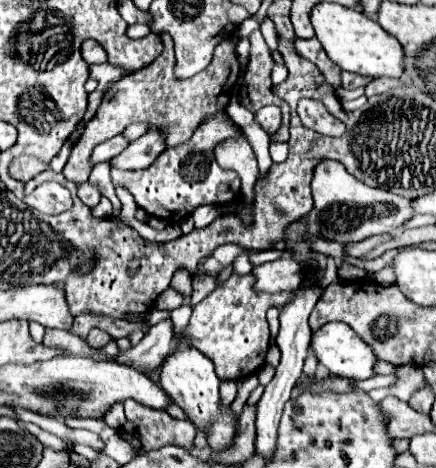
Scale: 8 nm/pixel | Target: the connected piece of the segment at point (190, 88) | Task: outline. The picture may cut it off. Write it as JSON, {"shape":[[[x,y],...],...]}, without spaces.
{"shape":[[[164,34],[162,42],[164,42],[164,52],[152,64],[124,76],[106,92],[96,116],[86,124],[84,134],[74,144],[72,154],[64,166],[64,176],[68,180],[72,180],[76,184],[84,184],[88,180],[90,154],[92,154],[94,146],[98,146],[104,140],[114,138],[116,134],[122,134],[130,124],[150,122],[152,126],[162,126],[162,128],[166,128],[166,144],[178,146],[178,144],[190,140],[190,136],[204,122],[204,118],[226,110],[226,104],[228,104],[226,92],[234,86],[234,80],[238,74],[236,38],[222,40],[214,50],[214,58],[212,58],[210,66],[204,68],[200,74],[186,78],[186,80],[178,80],[174,76],[172,40]]]}

